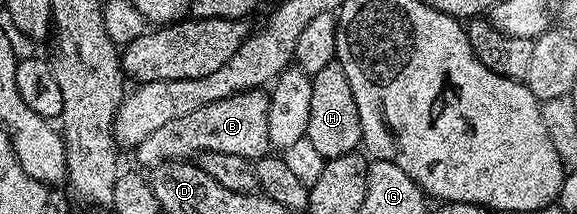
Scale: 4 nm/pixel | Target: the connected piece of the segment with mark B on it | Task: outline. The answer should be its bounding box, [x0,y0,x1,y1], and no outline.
[135,88,270,167]

